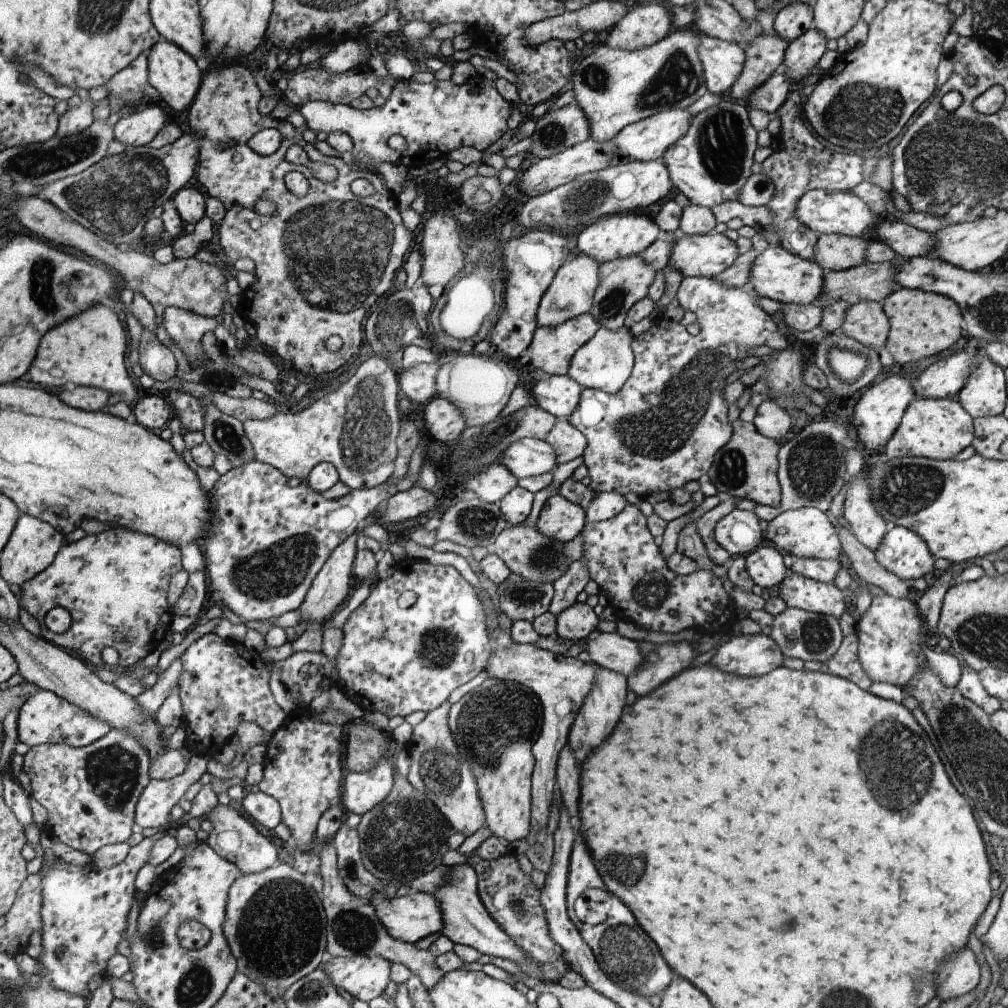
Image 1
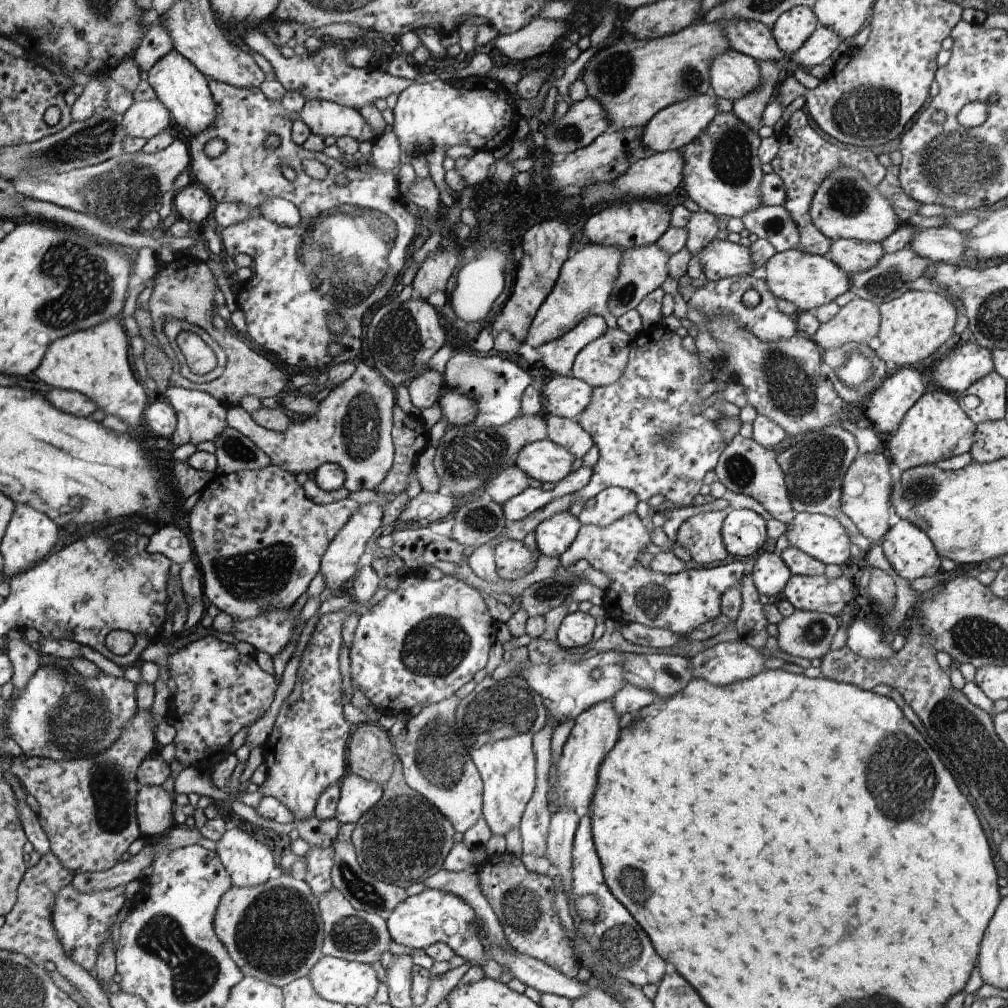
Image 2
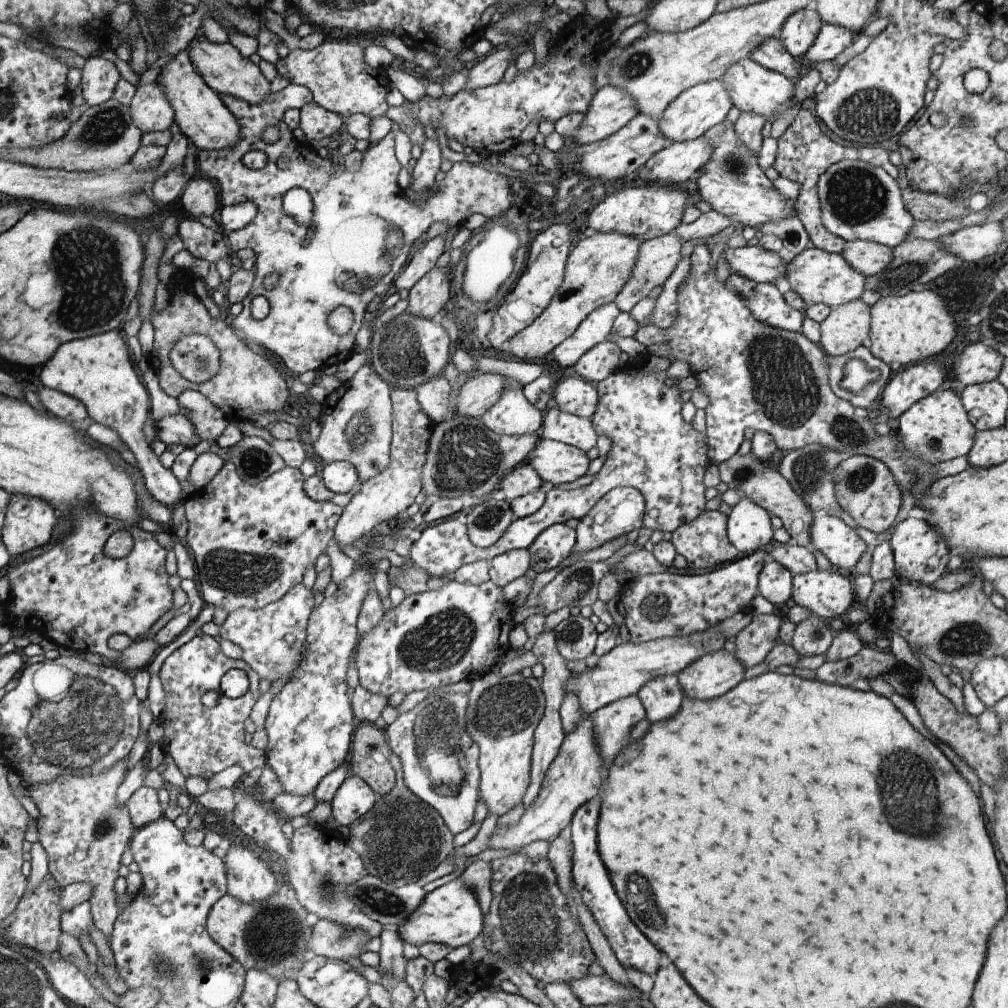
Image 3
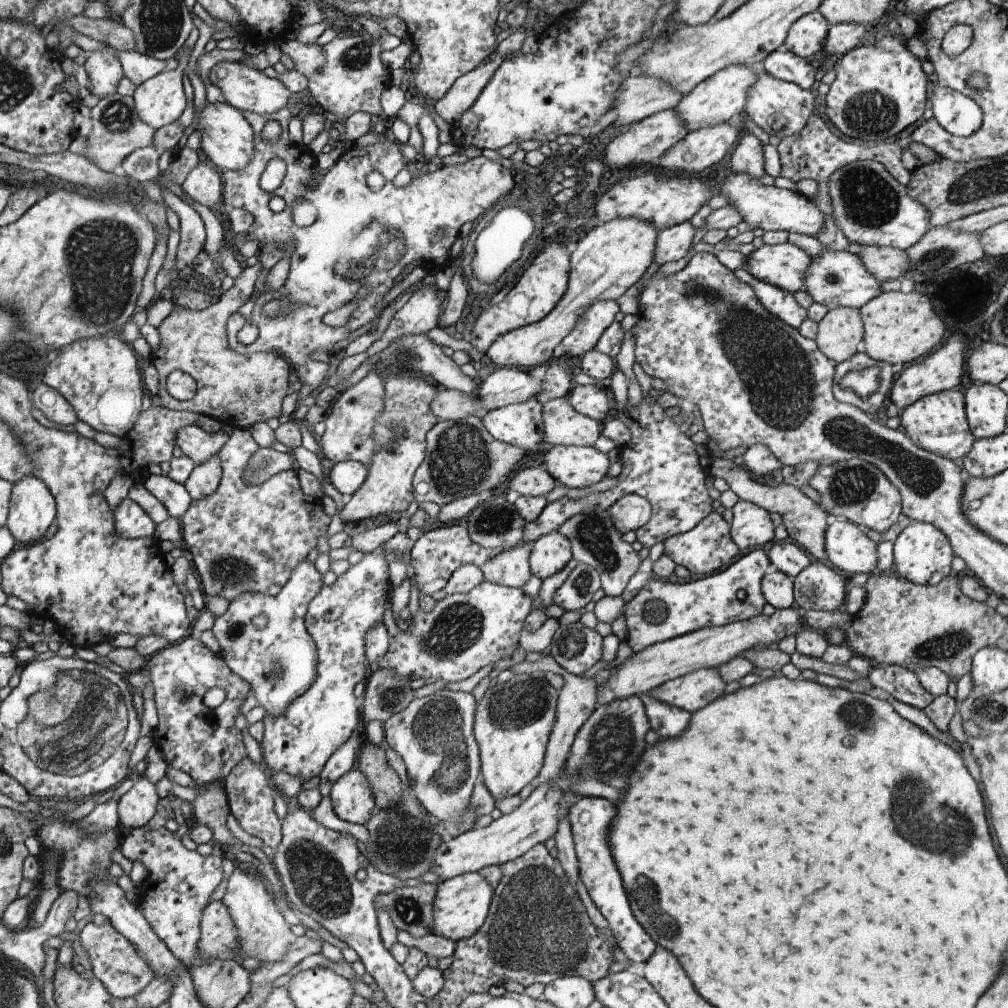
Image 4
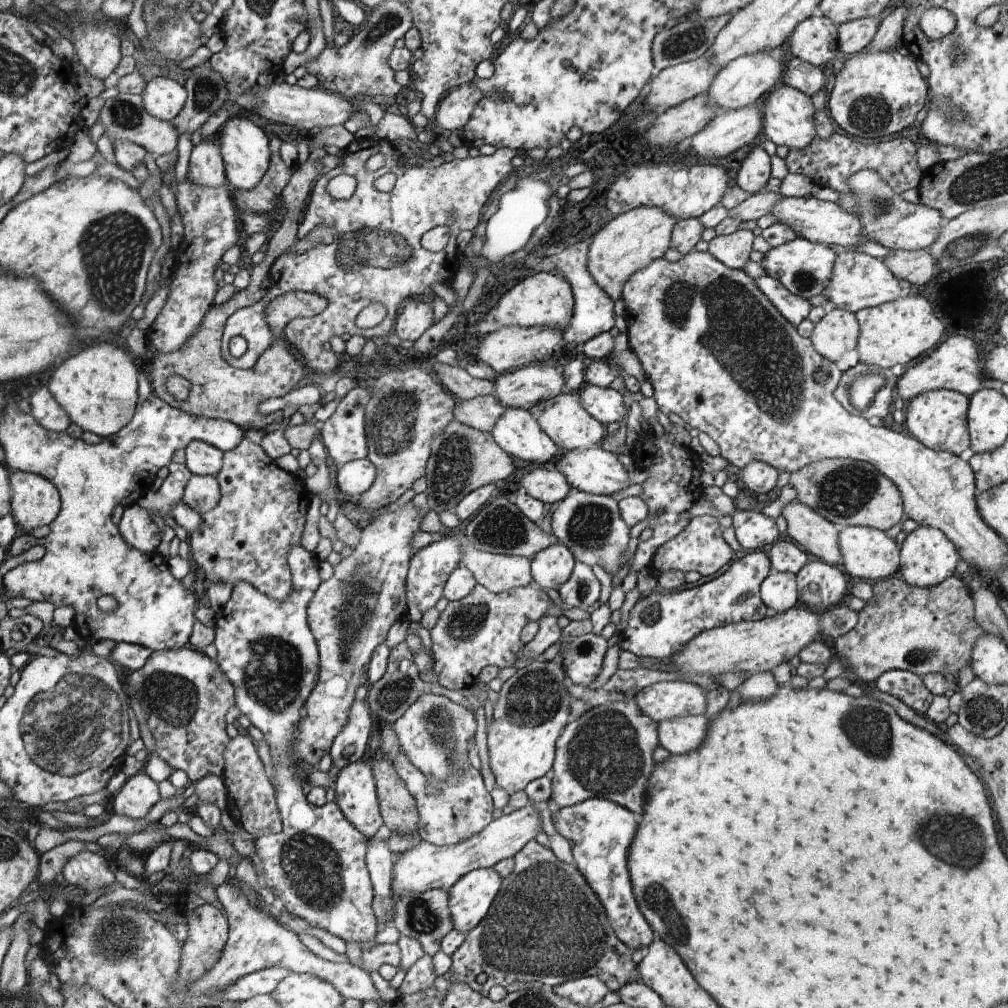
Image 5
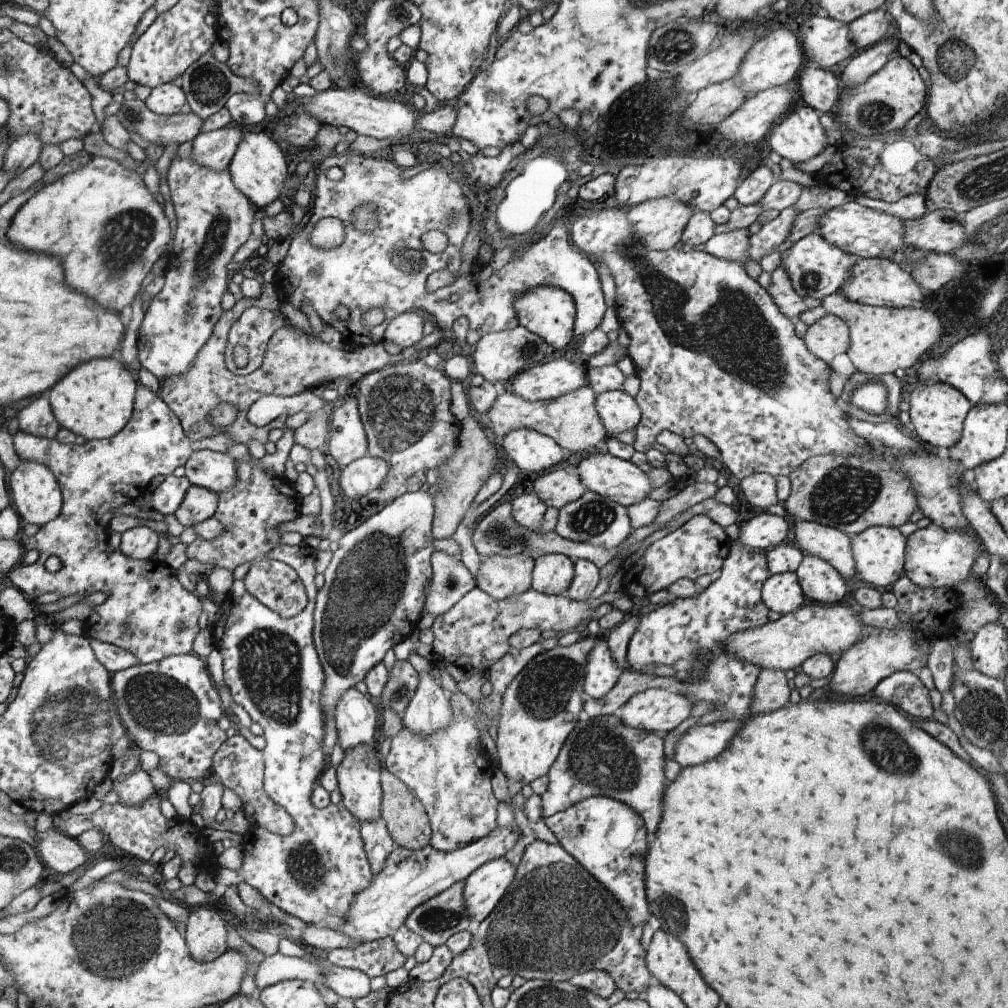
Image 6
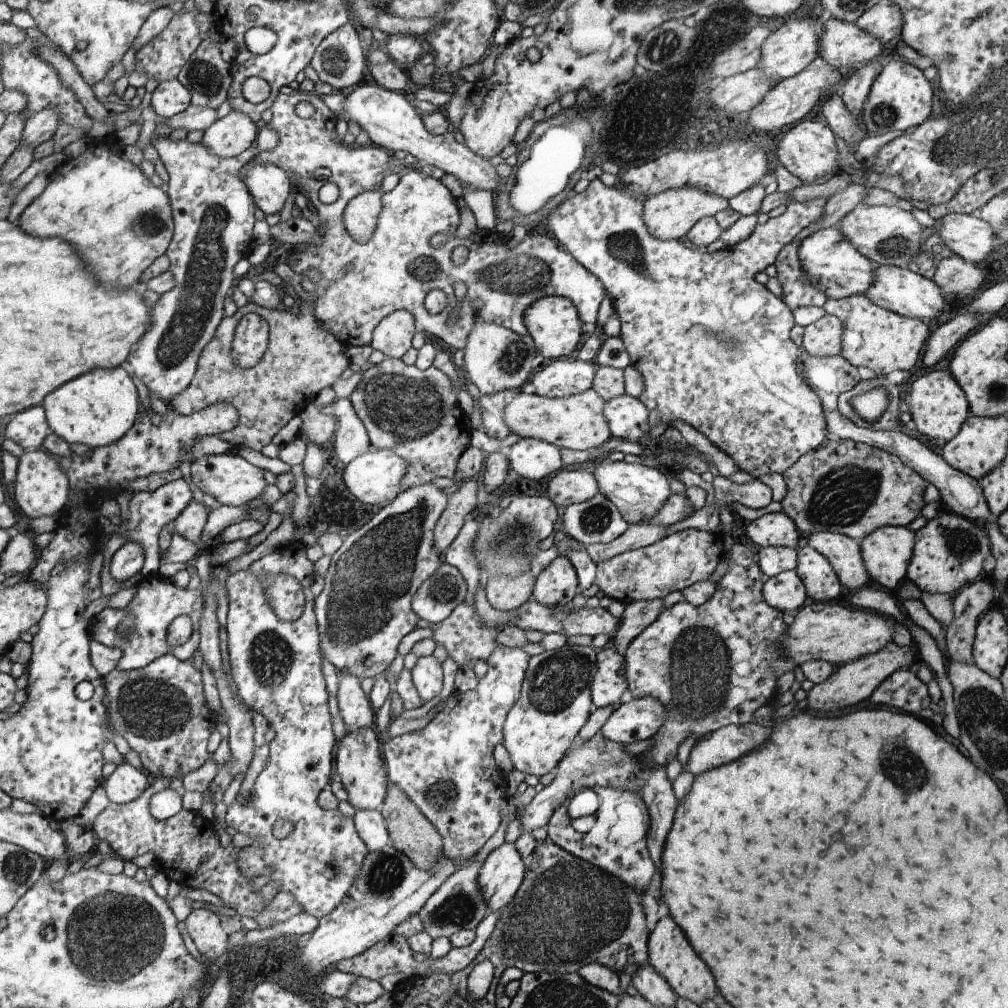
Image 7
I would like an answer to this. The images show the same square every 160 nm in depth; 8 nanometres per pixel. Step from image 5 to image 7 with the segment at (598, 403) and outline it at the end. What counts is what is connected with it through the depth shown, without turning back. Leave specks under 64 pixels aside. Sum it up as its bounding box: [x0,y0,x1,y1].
[605,394,651,442]

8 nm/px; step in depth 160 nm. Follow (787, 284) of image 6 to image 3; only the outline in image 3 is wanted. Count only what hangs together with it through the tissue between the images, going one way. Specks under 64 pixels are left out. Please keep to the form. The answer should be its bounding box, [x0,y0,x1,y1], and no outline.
[724,273,806,332]

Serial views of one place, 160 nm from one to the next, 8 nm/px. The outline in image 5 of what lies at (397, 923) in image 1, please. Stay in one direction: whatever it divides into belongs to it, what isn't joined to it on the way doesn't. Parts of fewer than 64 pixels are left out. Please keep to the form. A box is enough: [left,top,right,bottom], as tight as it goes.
[449,868,503,933]

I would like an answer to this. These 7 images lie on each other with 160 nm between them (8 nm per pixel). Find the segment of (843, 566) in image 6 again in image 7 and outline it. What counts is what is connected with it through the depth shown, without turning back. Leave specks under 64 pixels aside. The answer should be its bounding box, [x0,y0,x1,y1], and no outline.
[804,532,872,590]

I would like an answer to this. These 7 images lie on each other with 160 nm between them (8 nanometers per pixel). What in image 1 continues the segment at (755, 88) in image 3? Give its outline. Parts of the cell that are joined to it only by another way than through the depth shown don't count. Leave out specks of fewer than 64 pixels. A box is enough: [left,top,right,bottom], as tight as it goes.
[699,34,745,97]

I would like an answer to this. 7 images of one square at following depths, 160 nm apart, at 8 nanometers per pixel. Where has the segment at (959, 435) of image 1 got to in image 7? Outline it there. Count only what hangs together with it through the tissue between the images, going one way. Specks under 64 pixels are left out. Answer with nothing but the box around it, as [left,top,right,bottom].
[908,370,971,443]

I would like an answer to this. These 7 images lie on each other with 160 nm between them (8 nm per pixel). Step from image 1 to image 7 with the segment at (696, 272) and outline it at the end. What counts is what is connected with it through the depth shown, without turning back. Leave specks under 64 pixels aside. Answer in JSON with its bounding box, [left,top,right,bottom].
[798,227,877,299]

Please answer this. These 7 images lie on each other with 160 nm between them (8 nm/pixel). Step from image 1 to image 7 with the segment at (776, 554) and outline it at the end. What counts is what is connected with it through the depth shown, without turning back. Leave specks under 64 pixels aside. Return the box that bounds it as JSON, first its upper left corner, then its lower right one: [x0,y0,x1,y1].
[763,570,809,614]

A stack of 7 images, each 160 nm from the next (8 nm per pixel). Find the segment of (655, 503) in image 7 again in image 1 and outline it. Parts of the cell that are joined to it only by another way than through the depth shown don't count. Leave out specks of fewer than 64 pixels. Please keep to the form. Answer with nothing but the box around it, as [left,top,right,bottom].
[500,437,557,479]

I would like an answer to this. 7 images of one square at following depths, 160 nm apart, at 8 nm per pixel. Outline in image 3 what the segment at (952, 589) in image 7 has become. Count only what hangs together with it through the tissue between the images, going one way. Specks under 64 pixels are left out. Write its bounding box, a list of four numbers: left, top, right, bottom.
[889,517,950,585]

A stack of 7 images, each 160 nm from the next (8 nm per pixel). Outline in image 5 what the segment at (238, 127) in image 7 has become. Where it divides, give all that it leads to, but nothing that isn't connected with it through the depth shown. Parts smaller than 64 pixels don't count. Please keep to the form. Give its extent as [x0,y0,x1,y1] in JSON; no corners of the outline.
[187,137,226,186]

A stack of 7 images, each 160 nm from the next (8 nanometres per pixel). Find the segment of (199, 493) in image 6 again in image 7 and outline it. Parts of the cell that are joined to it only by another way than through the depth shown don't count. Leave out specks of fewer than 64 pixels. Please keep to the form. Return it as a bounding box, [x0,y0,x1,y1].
[174,500,211,544]

